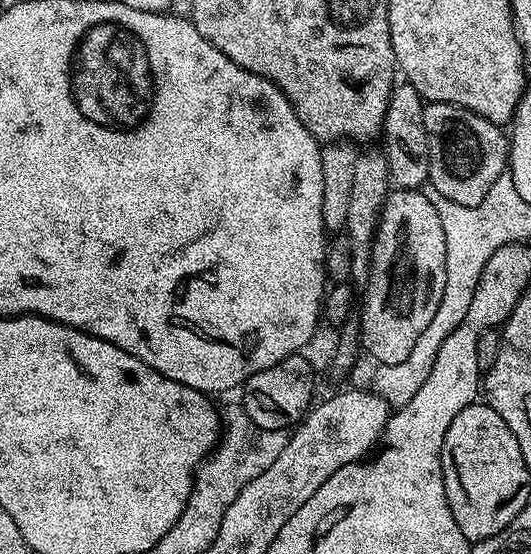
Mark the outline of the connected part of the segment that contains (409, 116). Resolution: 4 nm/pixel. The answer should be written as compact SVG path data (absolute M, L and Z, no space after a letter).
M400 80L390 92L384 117L382 143L387 156L389 181L401 190L418 190L429 181L428 137L424 123L426 99L407 82Z

